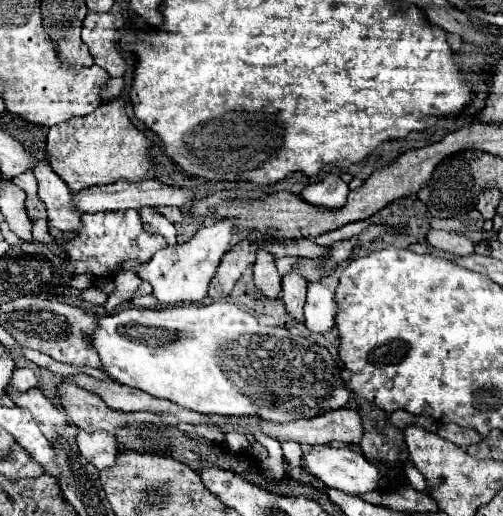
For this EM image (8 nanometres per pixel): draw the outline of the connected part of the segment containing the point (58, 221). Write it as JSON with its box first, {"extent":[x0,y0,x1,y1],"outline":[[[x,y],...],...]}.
{"extent":[34,160,80,232],"outline":[[[40,160],[34,168],[38,182],[38,196],[48,208],[48,224],[62,232],[80,232],[80,214],[72,208],[72,192],[50,168],[46,160]]]}

